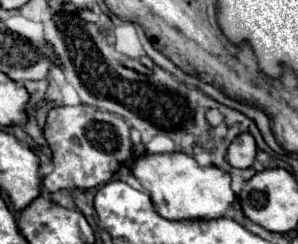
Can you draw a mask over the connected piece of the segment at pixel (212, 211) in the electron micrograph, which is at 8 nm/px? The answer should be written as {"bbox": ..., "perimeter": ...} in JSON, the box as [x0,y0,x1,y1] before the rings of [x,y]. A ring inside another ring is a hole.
{"bbox":[132,153,236,221],"perimeter":[[[186,153],[144,155],[134,163],[132,173],[150,195],[156,213],[170,221],[220,219],[230,211],[236,199],[234,191],[230,189],[230,175],[226,171],[218,167],[200,167],[194,157]]]}

